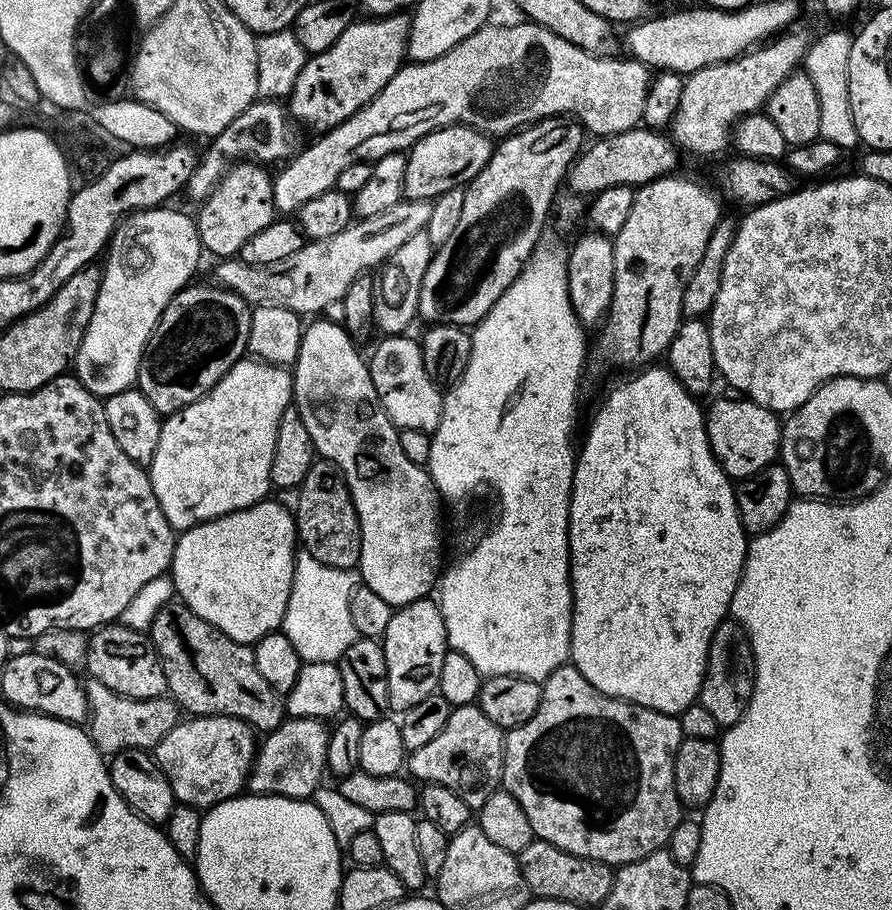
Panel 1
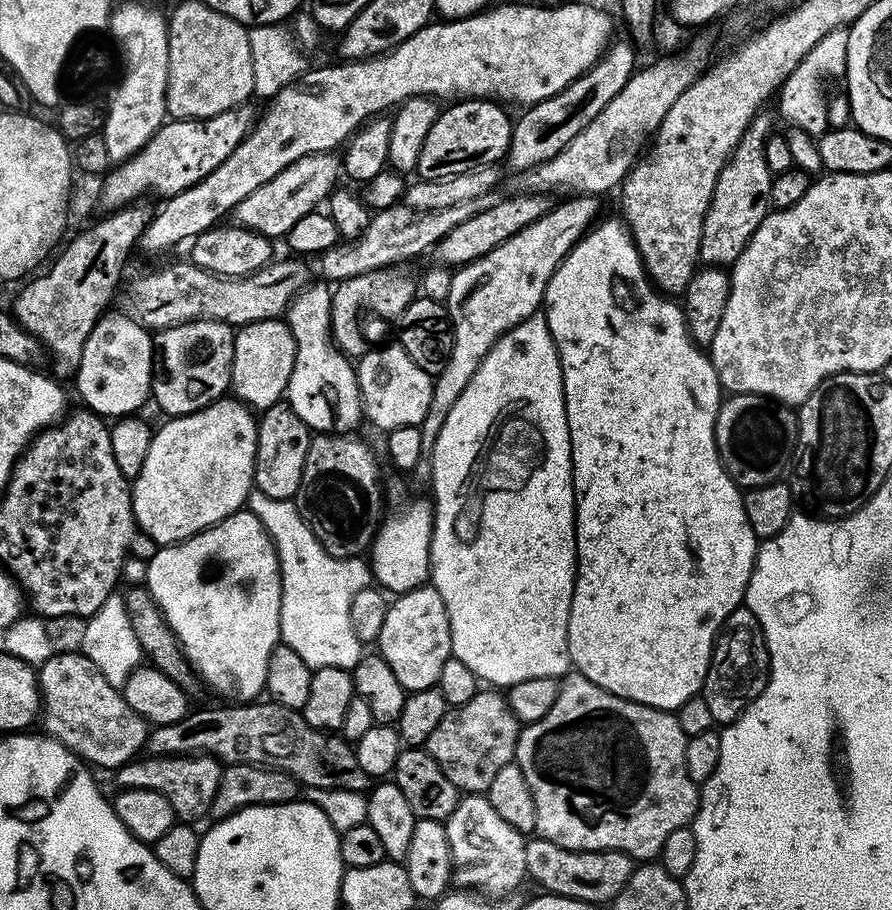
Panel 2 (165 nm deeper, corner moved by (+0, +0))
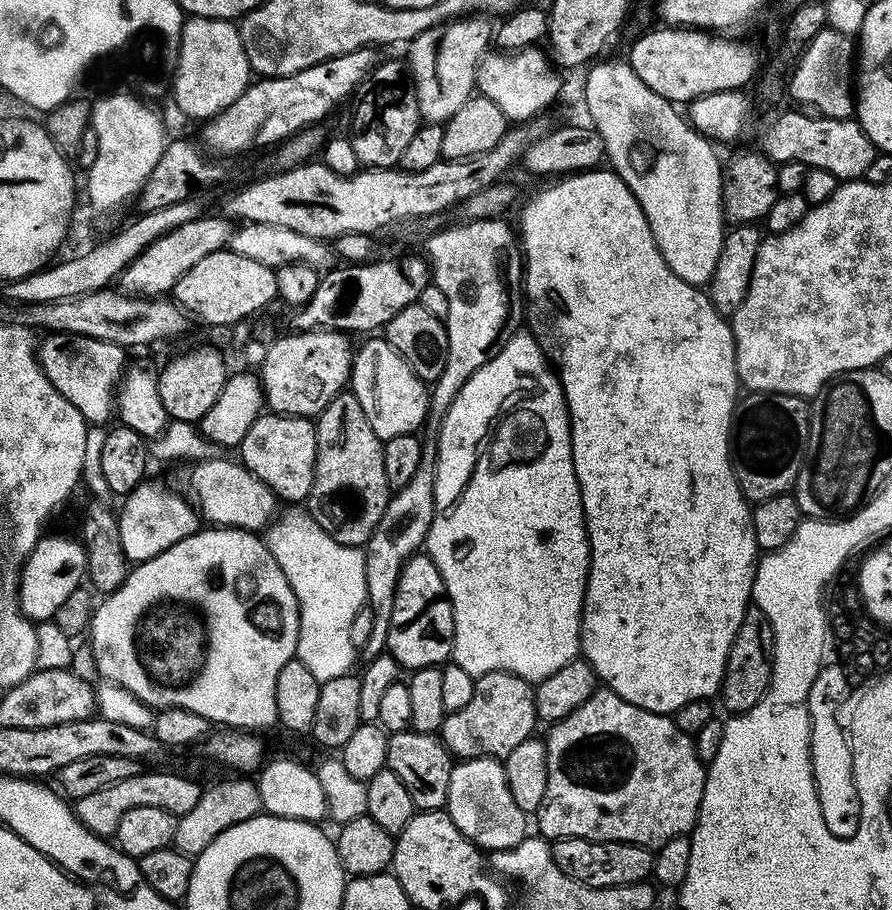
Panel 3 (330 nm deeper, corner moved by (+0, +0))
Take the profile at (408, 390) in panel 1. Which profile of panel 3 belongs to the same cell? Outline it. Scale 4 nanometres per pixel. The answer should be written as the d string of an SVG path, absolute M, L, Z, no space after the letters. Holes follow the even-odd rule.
M368 338L364 345L357 347L354 352L354 359L352 362L352 374L350 377L350 391L358 398L358 403L362 405L362 411L366 413L366 418L370 421L370 427L374 429L374 434L378 434L380 440L389 440L390 438L398 438L398 434L416 434L425 427L428 418L428 398L430 395L430 388L425 381L420 379L419 374L412 369L410 362L406 362L406 358L402 358L402 354L398 354L398 350L394 350L394 346L390 346L387 339L380 338L380 340L372 340L376 338Z

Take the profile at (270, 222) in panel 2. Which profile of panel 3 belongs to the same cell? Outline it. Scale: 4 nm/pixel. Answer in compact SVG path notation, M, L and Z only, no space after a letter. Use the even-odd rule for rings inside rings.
M201 214L196 219L170 230L165 236L154 241L145 252L138 254L138 258L134 258L134 262L130 262L128 269L119 276L119 287L133 296L163 297L171 293L178 278L182 278L182 274L192 269L200 259L206 258L206 254L225 251L233 231L233 221L227 216Z

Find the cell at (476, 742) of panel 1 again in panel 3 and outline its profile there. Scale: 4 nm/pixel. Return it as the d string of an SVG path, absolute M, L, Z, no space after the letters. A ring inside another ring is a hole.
M487 672L475 677L476 685L474 694L467 706L462 710L454 710L445 716L439 730L439 737L448 747L448 753L457 761L469 760L470 758L482 758L483 756L495 756L503 758L515 750L521 742L526 742L538 728L536 719L536 690L529 681L515 676L513 672Z

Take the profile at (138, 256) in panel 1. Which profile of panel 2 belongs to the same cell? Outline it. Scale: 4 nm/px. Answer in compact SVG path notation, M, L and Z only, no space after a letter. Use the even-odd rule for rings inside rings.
M109 311L90 330L82 362L74 377L83 407L105 418L123 418L141 410L152 395L154 336L144 325L123 311Z

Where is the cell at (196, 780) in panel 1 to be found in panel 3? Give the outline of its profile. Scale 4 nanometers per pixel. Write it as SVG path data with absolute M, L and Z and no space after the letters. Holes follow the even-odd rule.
M142 770L134 778L122 778L122 782L114 782L114 786L106 786L102 790L94 790L94 794L86 794L86 798L75 801L76 817L96 836L115 837L118 821L126 810L134 810L134 806L158 806L167 812L180 817L187 814L198 802L202 784L183 776L180 772L148 772Z

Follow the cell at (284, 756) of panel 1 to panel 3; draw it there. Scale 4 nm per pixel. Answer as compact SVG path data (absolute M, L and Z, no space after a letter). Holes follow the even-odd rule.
M236 774L231 777L233 780L220 780L217 784L212 784L203 789L198 798L198 802L187 813L182 814L176 821L174 838L172 844L182 854L190 857L198 857L222 830L230 826L238 826L238 822L246 822L250 818L261 815L262 794L260 785L255 779L245 778Z

